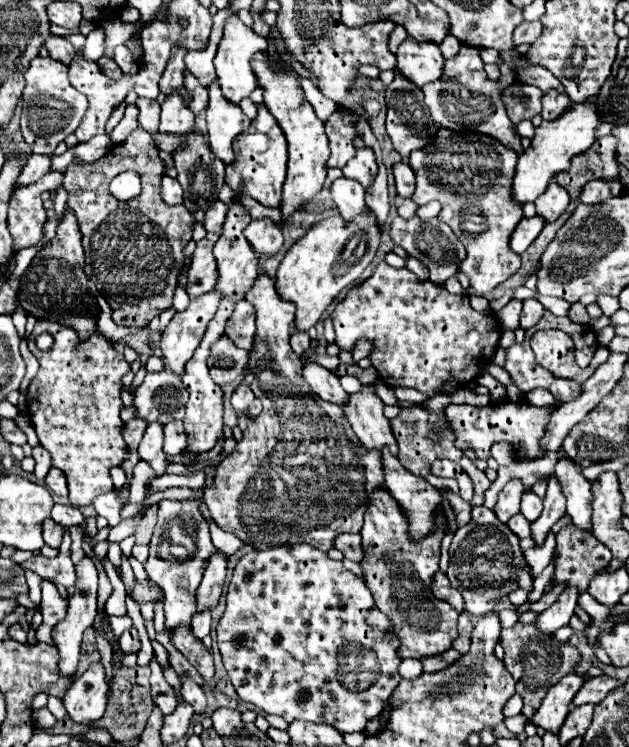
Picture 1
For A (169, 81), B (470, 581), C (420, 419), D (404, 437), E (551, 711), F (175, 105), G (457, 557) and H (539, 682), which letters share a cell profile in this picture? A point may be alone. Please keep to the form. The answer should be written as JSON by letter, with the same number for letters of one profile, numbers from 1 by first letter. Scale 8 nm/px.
{"A":1,"B":2,"C":3,"D":3,"E":4,"F":5,"G":2,"H":6}

